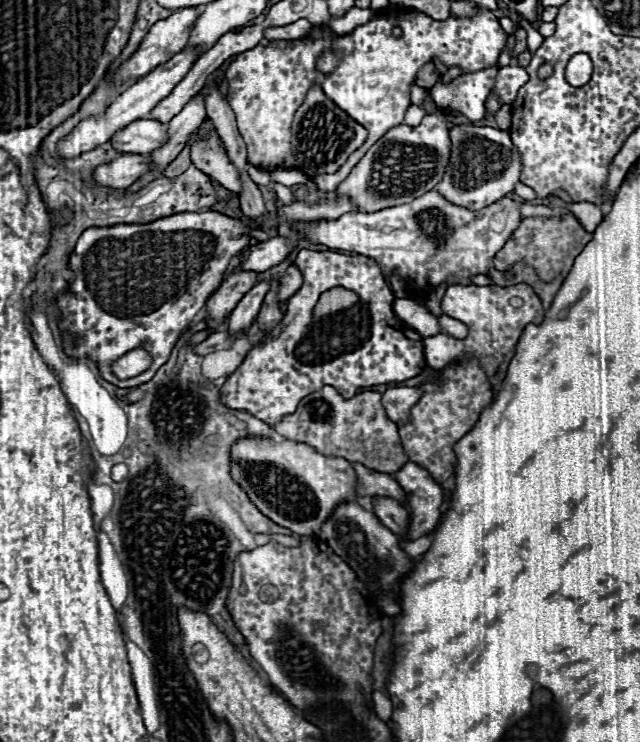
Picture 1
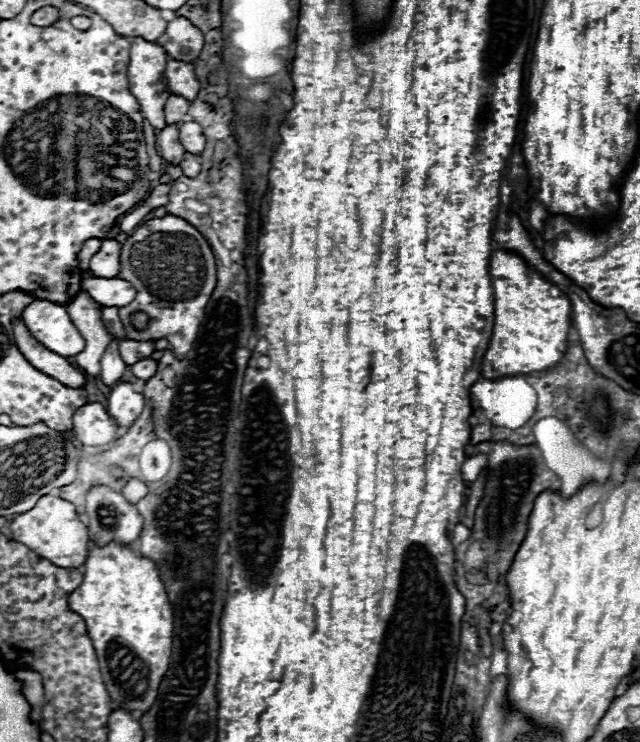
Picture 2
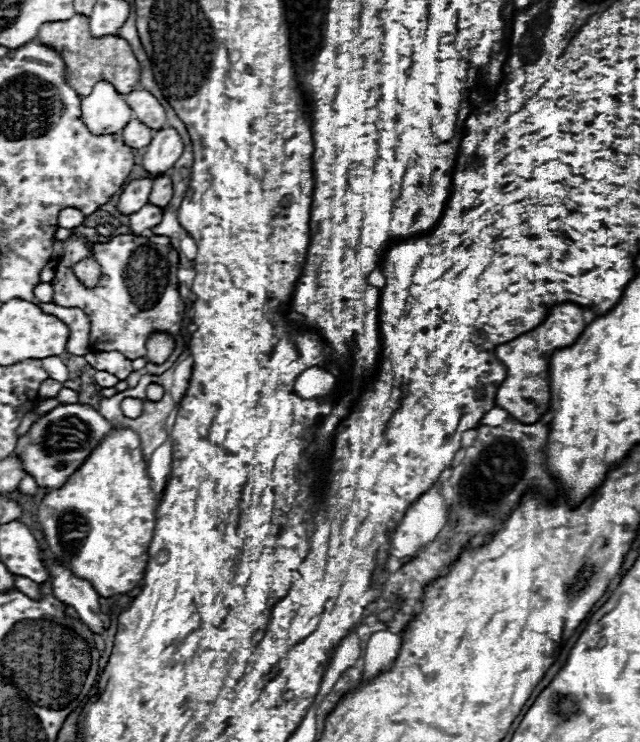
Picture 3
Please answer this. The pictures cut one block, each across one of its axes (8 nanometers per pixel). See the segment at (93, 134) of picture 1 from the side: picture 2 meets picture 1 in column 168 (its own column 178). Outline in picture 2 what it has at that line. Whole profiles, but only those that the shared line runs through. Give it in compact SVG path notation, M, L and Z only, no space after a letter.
M172 60L166 66L166 80L168 88L176 94L182 94L186 100L194 100L200 90L198 76L194 72L194 62L182 62L182 60Z

